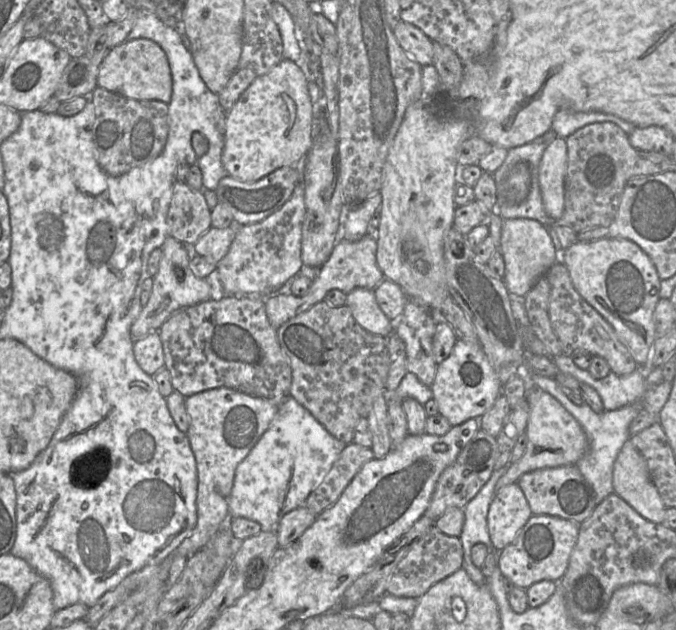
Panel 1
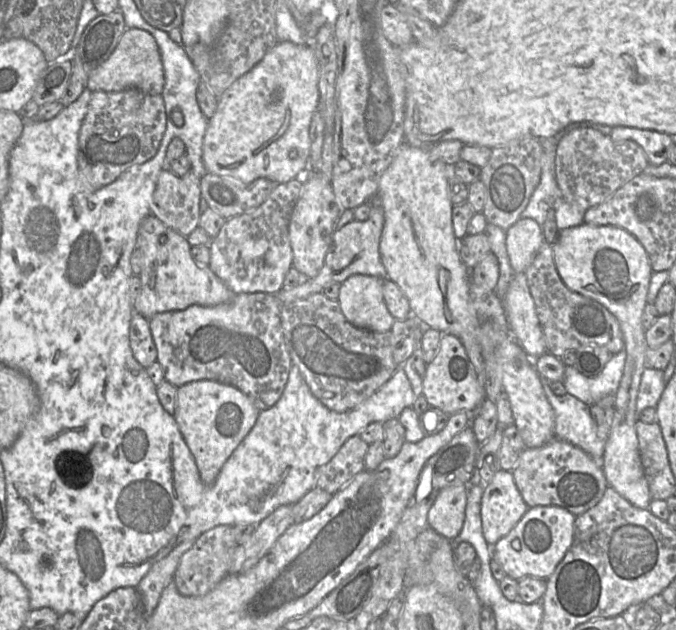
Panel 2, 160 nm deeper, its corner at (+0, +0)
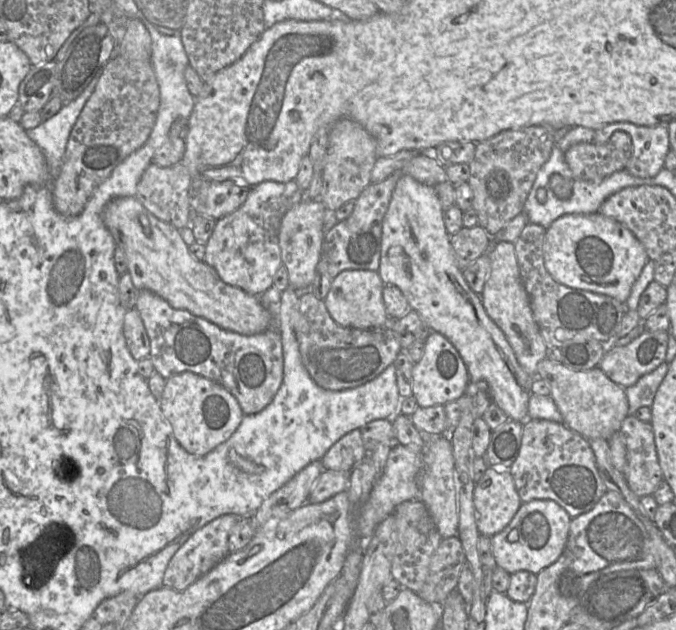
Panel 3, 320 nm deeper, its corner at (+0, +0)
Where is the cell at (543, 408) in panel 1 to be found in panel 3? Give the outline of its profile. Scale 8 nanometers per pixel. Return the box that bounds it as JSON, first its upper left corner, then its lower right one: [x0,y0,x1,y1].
[378,175,536,423]

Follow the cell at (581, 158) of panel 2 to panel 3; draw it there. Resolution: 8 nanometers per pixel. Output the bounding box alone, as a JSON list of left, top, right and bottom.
[564,131,632,182]

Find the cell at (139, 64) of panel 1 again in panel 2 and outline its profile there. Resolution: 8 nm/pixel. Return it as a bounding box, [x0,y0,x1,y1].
[87,28,164,95]

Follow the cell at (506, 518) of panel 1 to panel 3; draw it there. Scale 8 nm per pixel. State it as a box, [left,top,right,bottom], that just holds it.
[473,467,522,537]

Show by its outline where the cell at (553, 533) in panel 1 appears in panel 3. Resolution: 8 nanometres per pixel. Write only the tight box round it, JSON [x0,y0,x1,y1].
[491,499,570,574]

